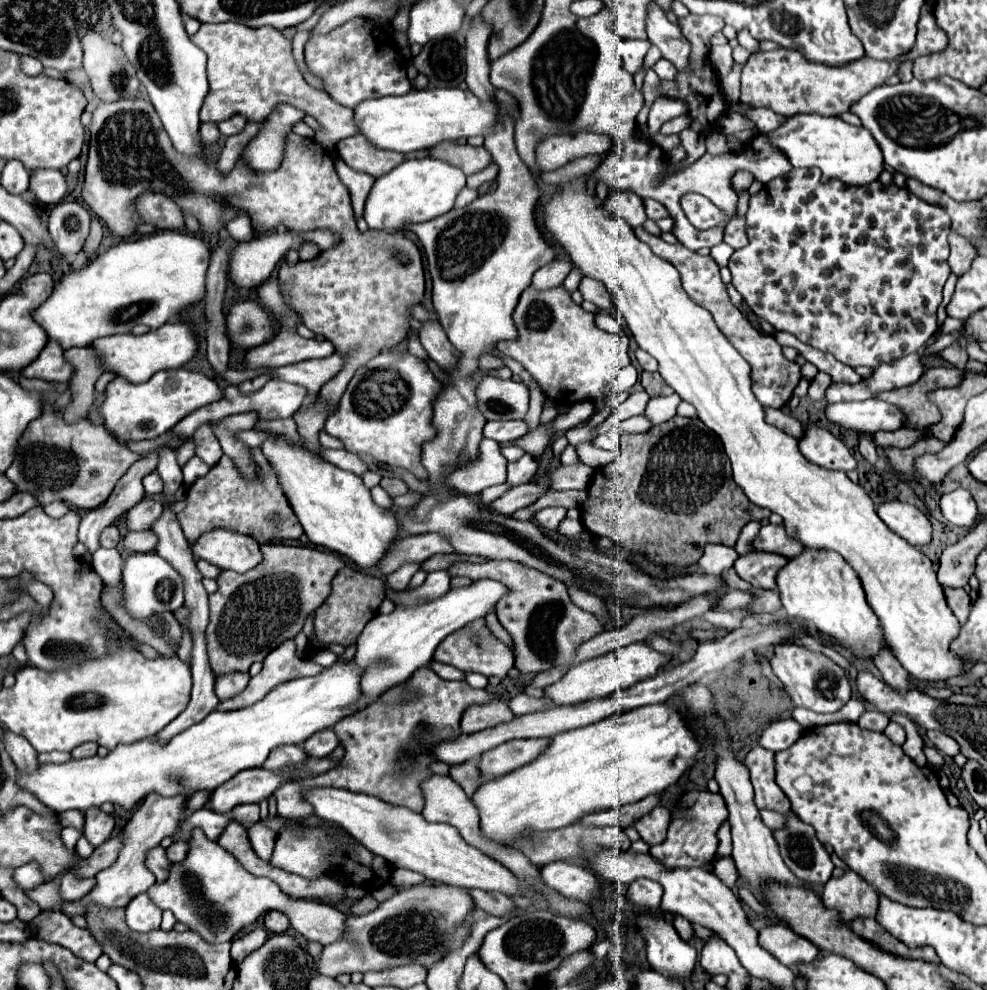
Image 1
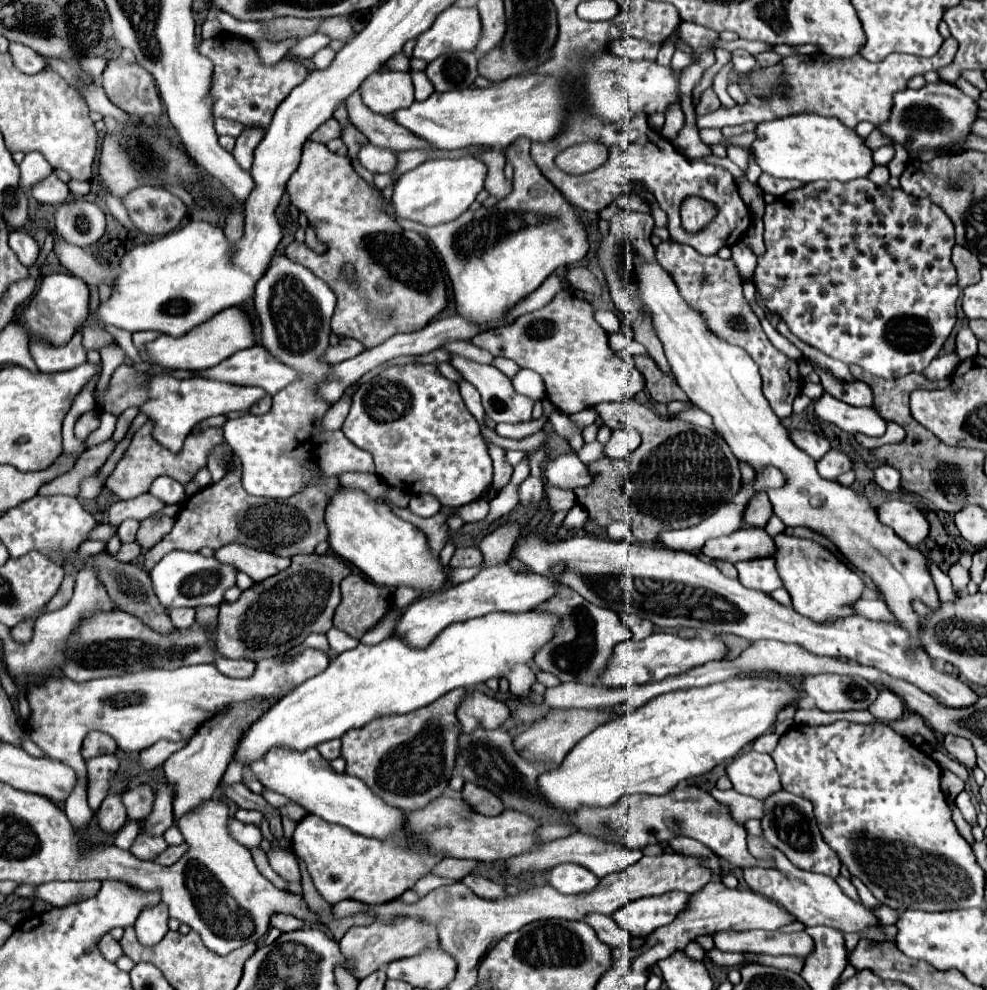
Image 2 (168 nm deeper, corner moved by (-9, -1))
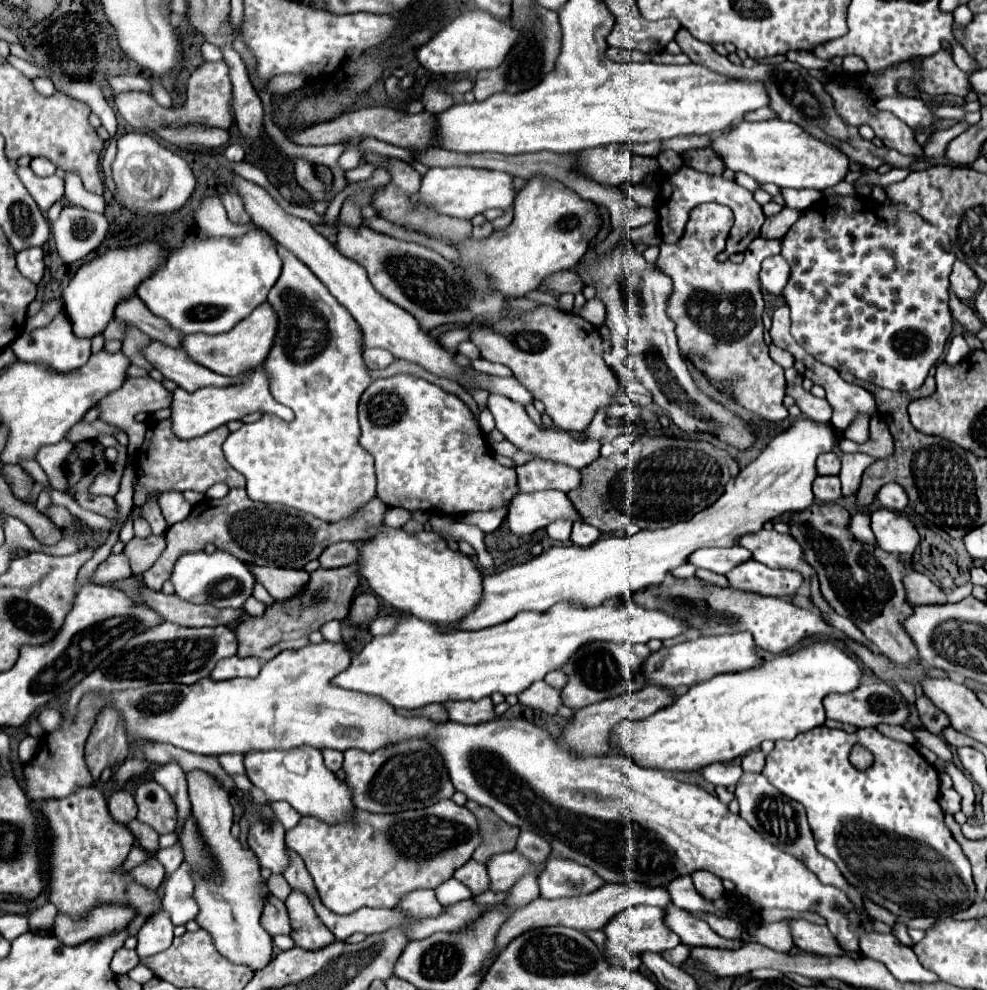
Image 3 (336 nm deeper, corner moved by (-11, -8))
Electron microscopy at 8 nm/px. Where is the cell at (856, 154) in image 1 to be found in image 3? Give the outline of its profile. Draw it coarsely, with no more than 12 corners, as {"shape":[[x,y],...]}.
{"shape":[[773,118],[711,144],[733,172],[827,190],[849,174],[833,144]]}

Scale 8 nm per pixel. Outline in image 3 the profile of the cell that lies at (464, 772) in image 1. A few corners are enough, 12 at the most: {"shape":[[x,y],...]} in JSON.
{"shape":[[467,802],[485,840],[473,854],[491,856],[515,850],[519,828],[499,820],[491,808]]}

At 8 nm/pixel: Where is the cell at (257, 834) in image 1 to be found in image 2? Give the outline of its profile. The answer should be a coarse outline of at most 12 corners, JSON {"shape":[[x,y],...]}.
{"shape":[[285,849],[267,853],[271,867],[285,879],[285,891],[303,895],[295,857]]}

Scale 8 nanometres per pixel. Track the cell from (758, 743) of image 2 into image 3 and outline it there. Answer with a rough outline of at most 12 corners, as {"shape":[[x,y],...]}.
{"shape":[[763,750],[743,756],[745,772],[761,772],[765,764]]}

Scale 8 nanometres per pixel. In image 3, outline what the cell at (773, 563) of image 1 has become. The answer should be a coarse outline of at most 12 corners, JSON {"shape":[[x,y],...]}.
{"shape":[[757,560],[727,574],[731,588],[789,598],[799,572],[773,570]]}

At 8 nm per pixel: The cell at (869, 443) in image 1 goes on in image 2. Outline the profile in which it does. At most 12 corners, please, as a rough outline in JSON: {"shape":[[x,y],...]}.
{"shape":[[881,465],[875,483],[887,493],[901,489],[897,469]]}

